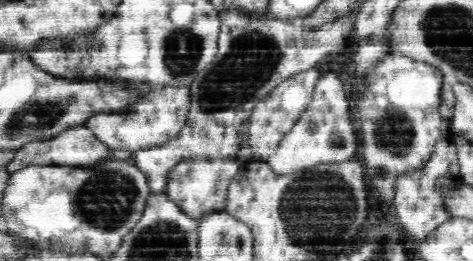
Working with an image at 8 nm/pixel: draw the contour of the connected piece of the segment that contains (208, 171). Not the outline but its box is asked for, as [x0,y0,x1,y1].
[166,159,242,221]

